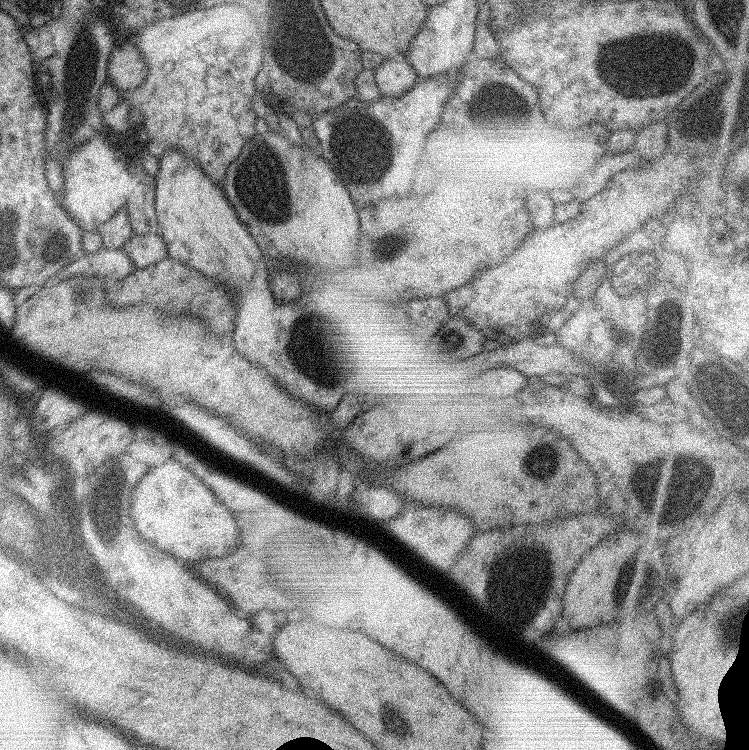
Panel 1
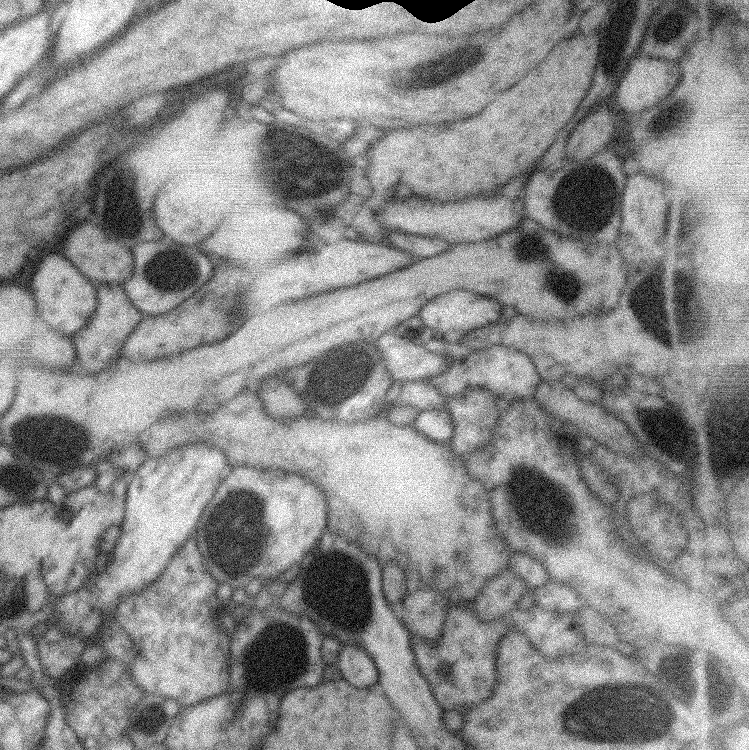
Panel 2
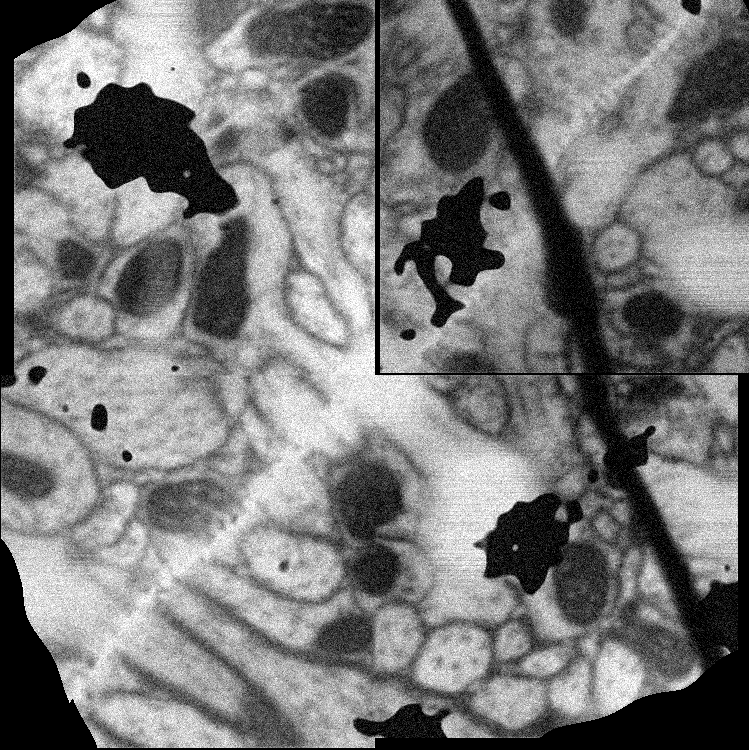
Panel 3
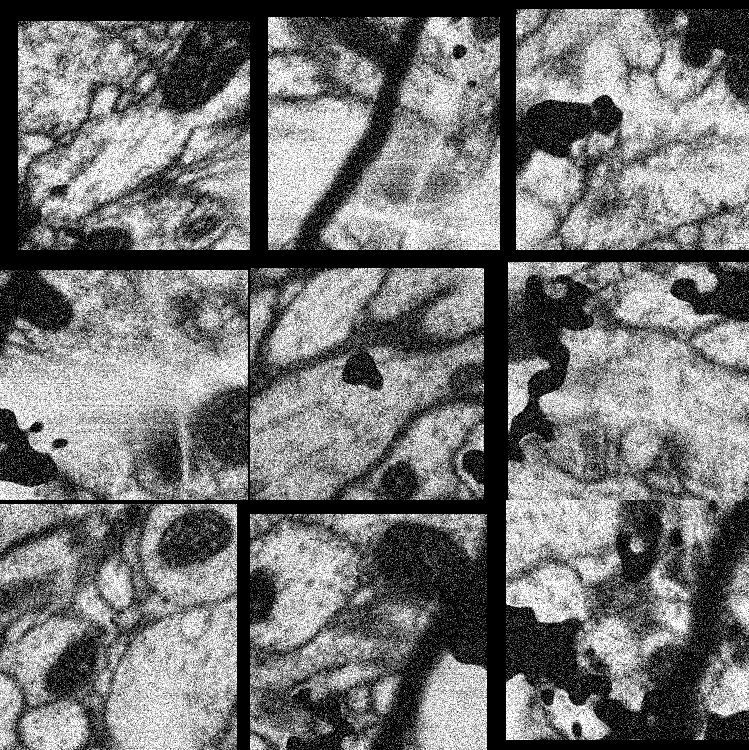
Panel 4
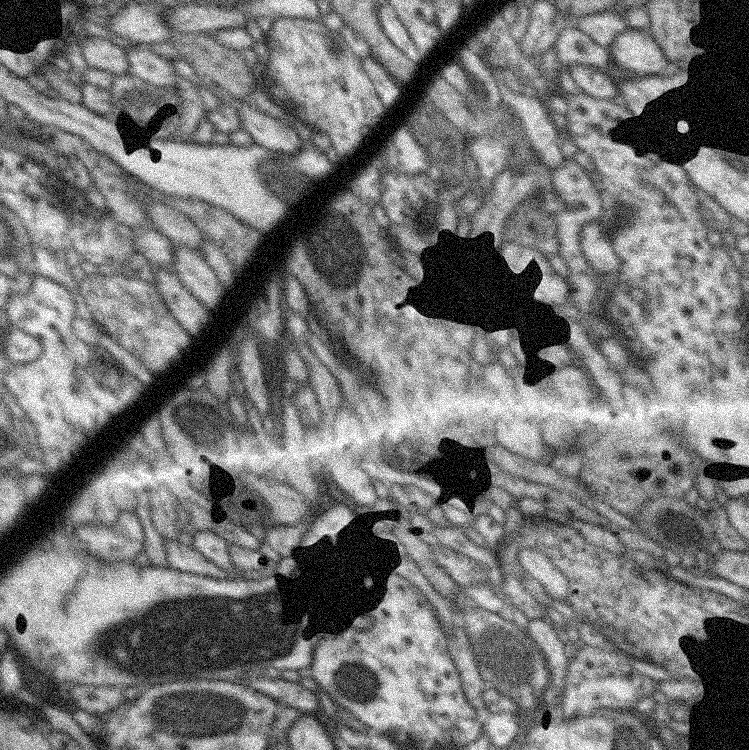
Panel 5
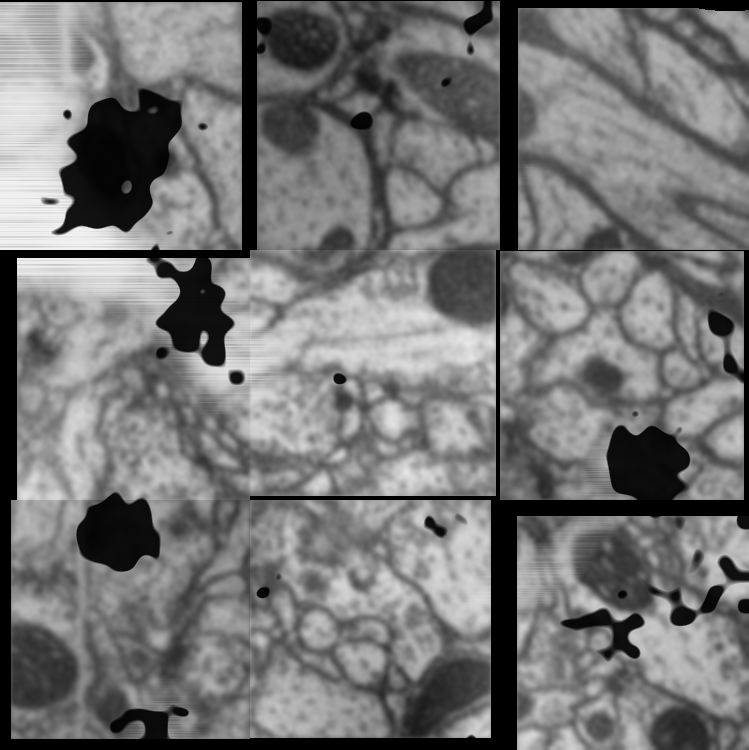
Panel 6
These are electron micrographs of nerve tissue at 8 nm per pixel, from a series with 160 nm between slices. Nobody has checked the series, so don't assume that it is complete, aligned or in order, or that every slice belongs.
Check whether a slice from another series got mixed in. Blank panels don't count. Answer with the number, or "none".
5

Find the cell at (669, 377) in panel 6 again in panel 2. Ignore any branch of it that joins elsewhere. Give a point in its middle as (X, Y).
(51, 350)

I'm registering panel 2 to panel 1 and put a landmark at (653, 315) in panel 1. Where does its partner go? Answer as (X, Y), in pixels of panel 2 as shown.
(672, 492)

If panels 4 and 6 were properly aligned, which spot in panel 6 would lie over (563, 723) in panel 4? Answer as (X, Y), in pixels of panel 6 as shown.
(210, 221)

